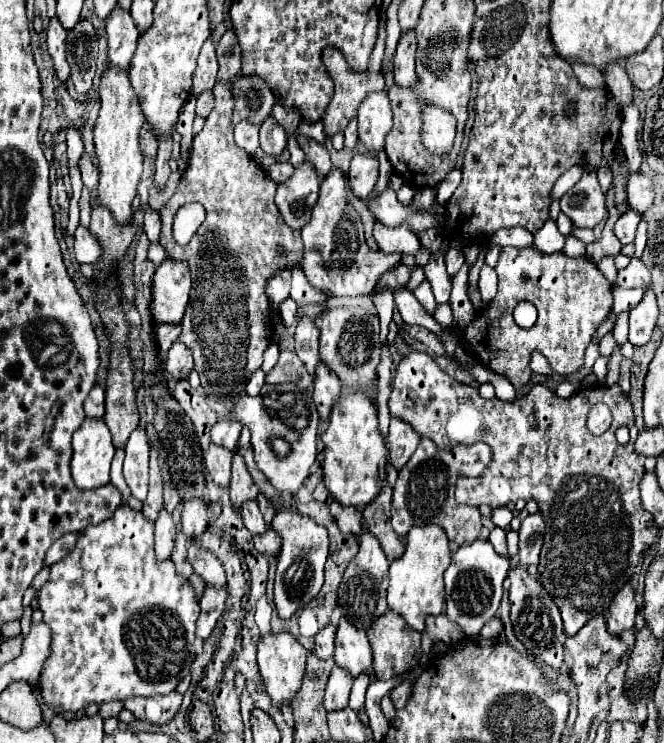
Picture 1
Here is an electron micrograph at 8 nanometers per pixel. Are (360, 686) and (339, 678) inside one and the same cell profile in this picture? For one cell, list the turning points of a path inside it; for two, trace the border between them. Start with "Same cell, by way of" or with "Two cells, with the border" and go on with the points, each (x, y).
Two cells, with the border (349, 705), (349, 697), (353, 686), (353, 679)

